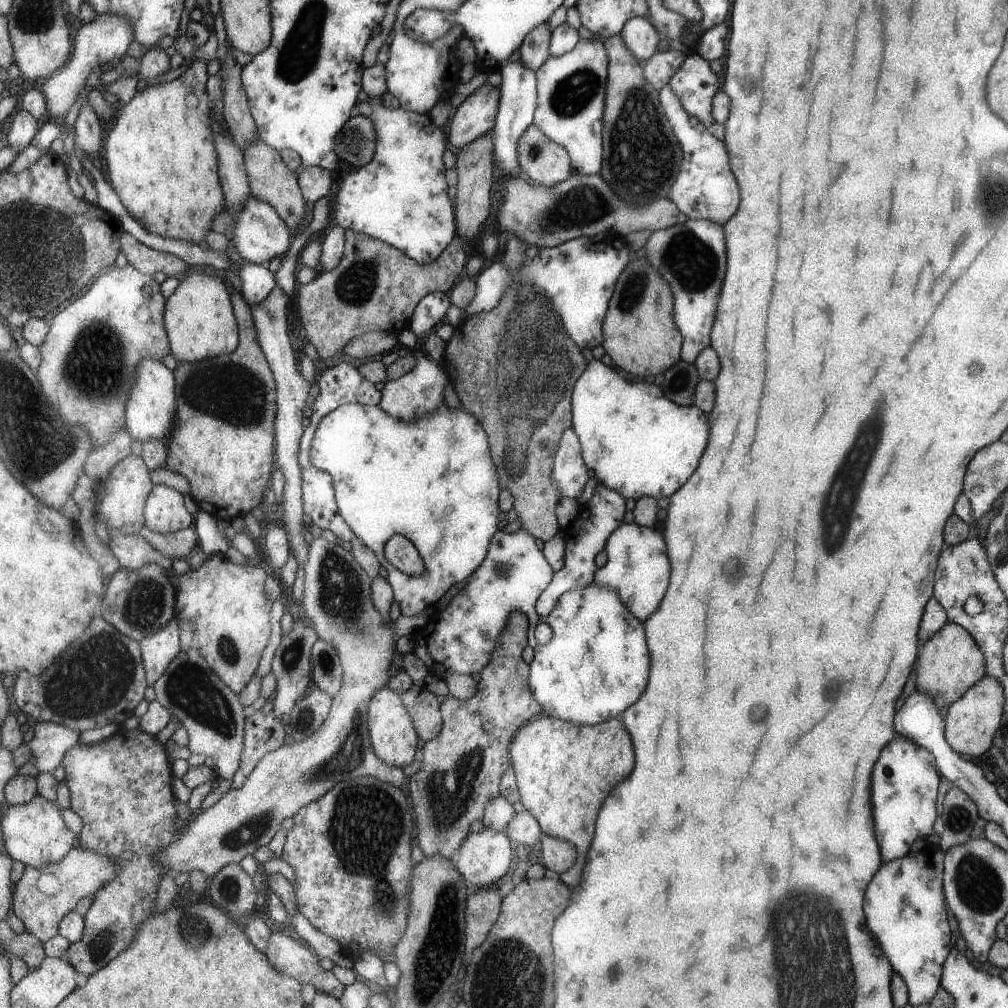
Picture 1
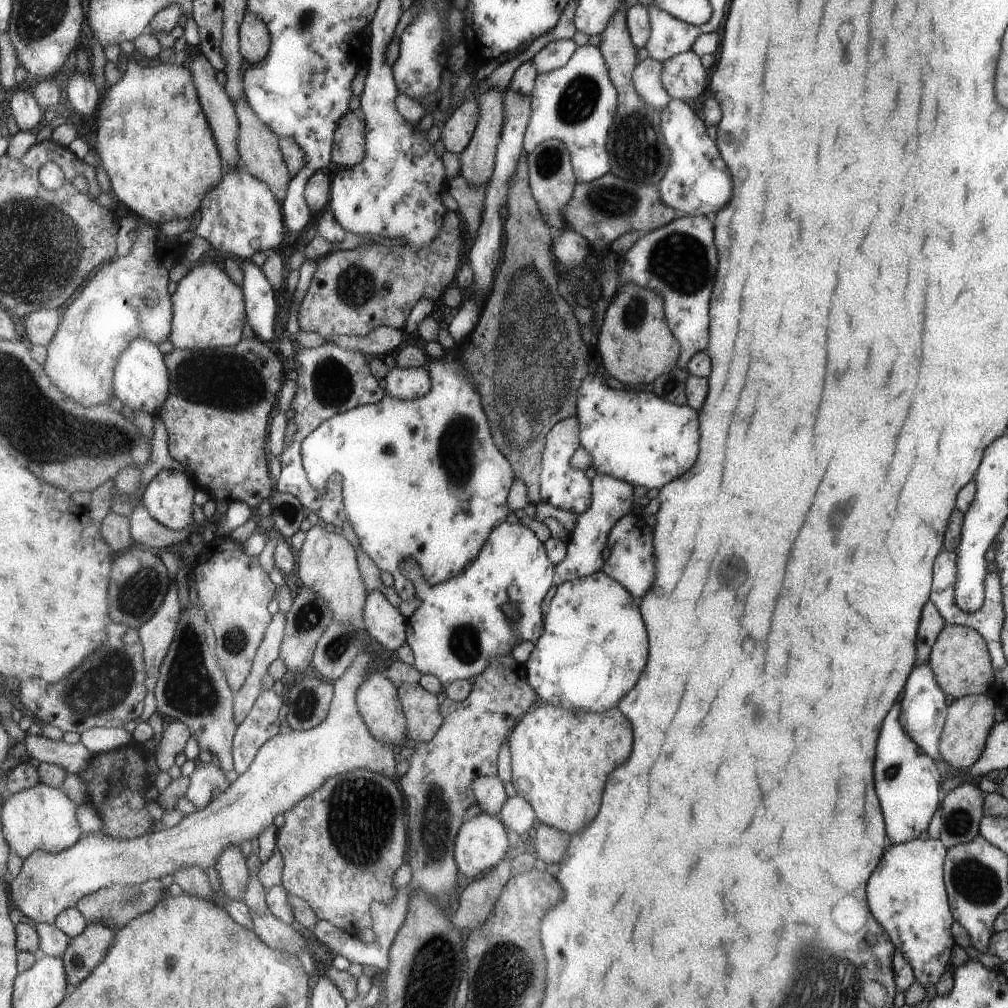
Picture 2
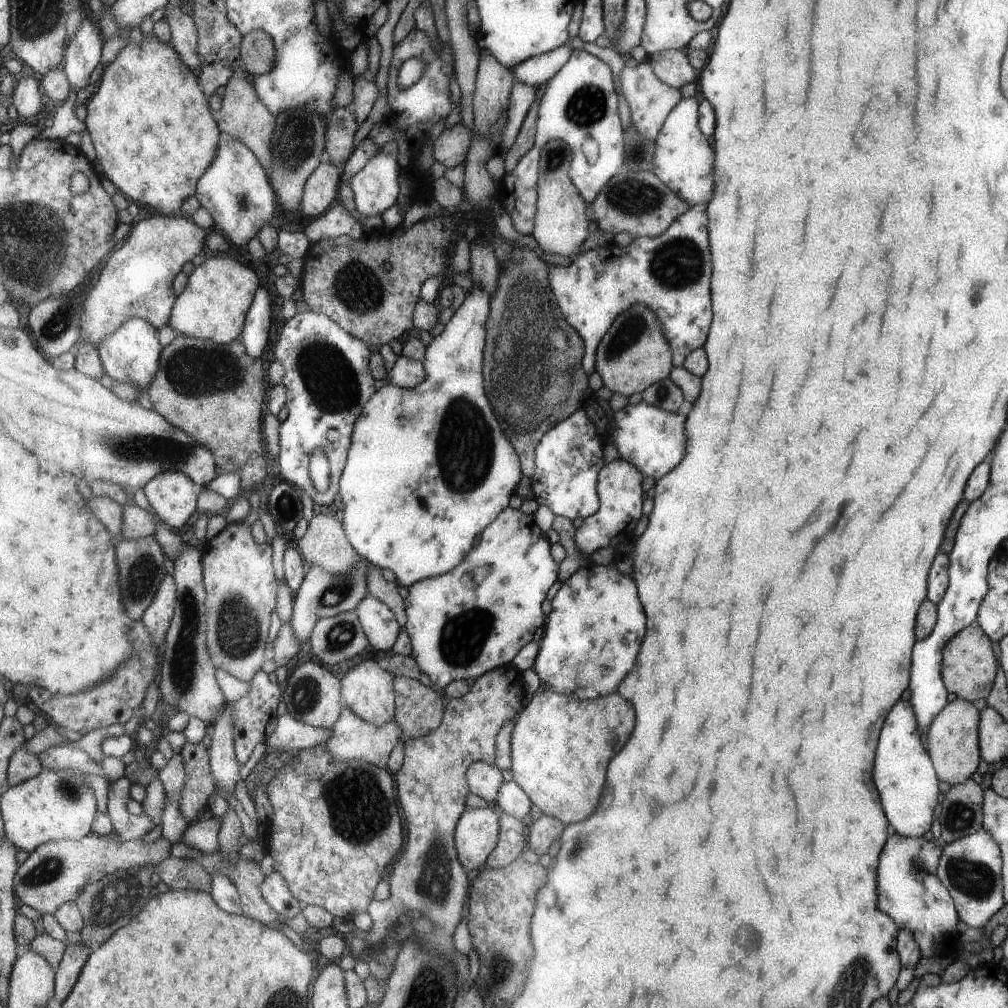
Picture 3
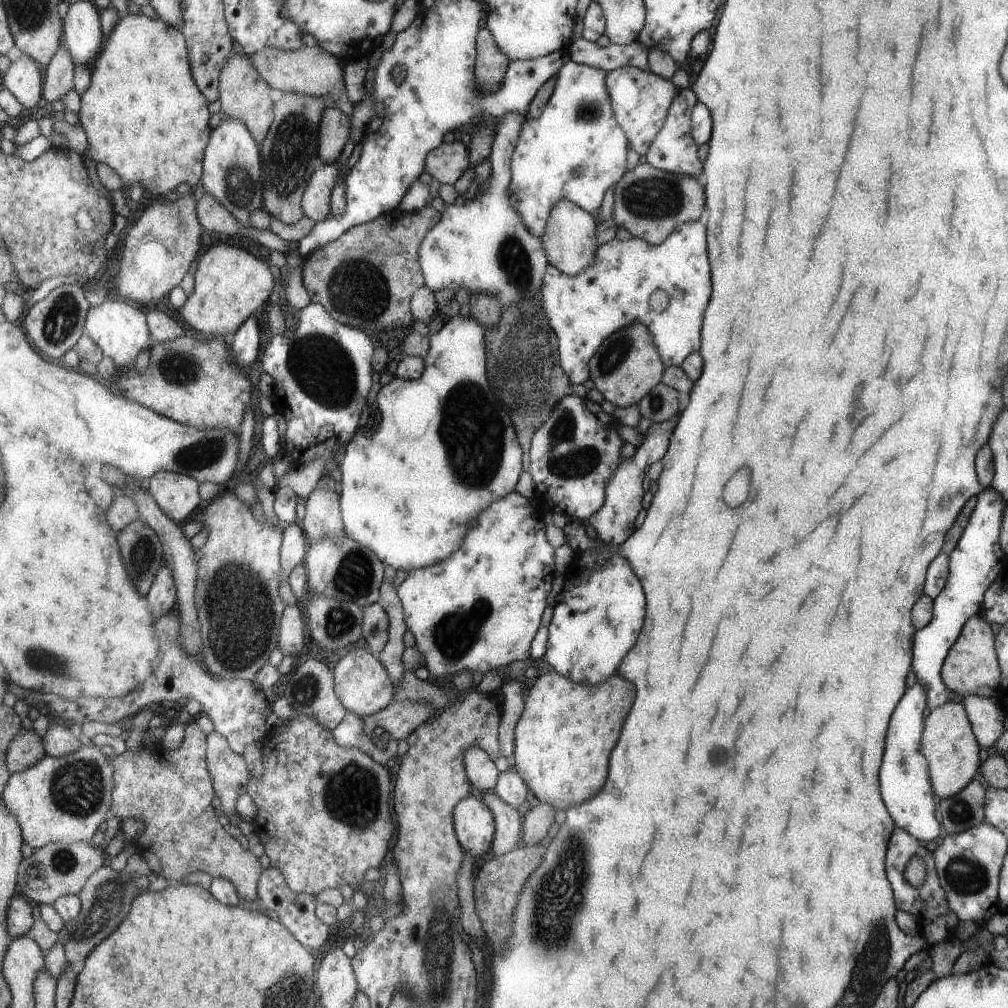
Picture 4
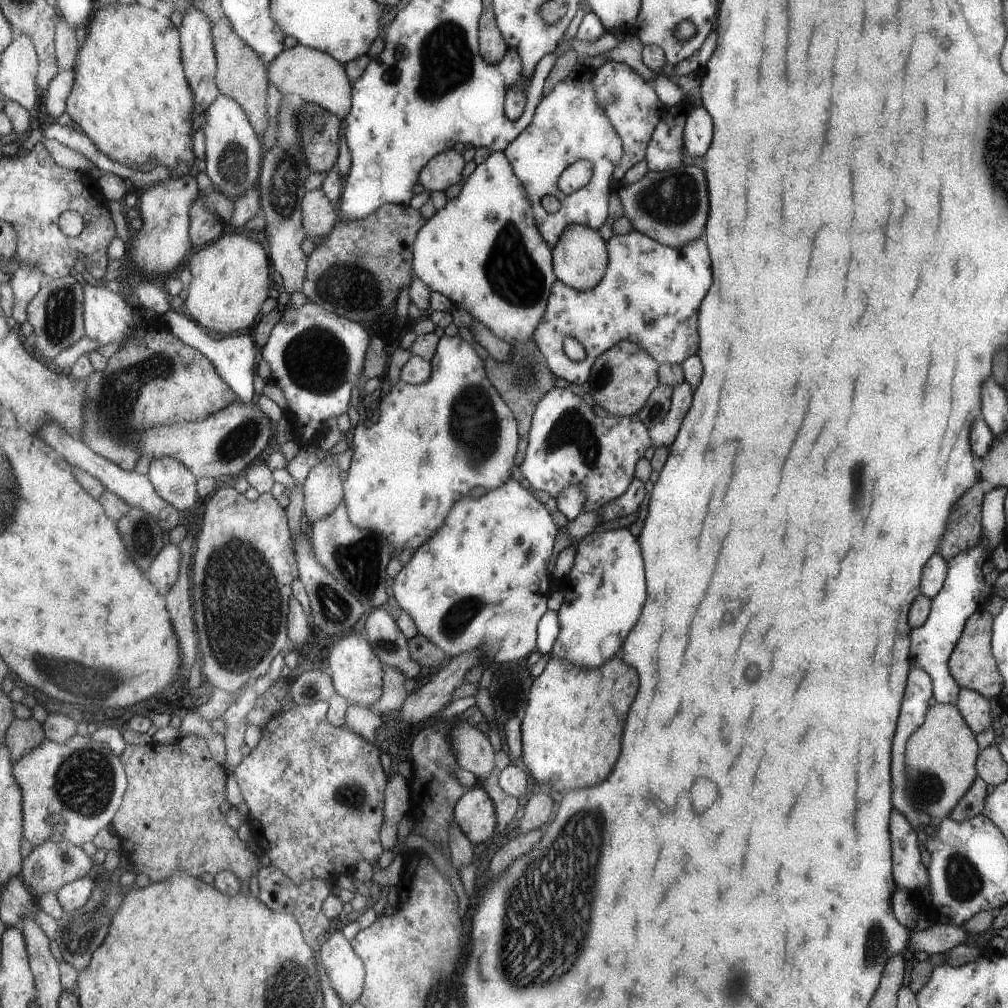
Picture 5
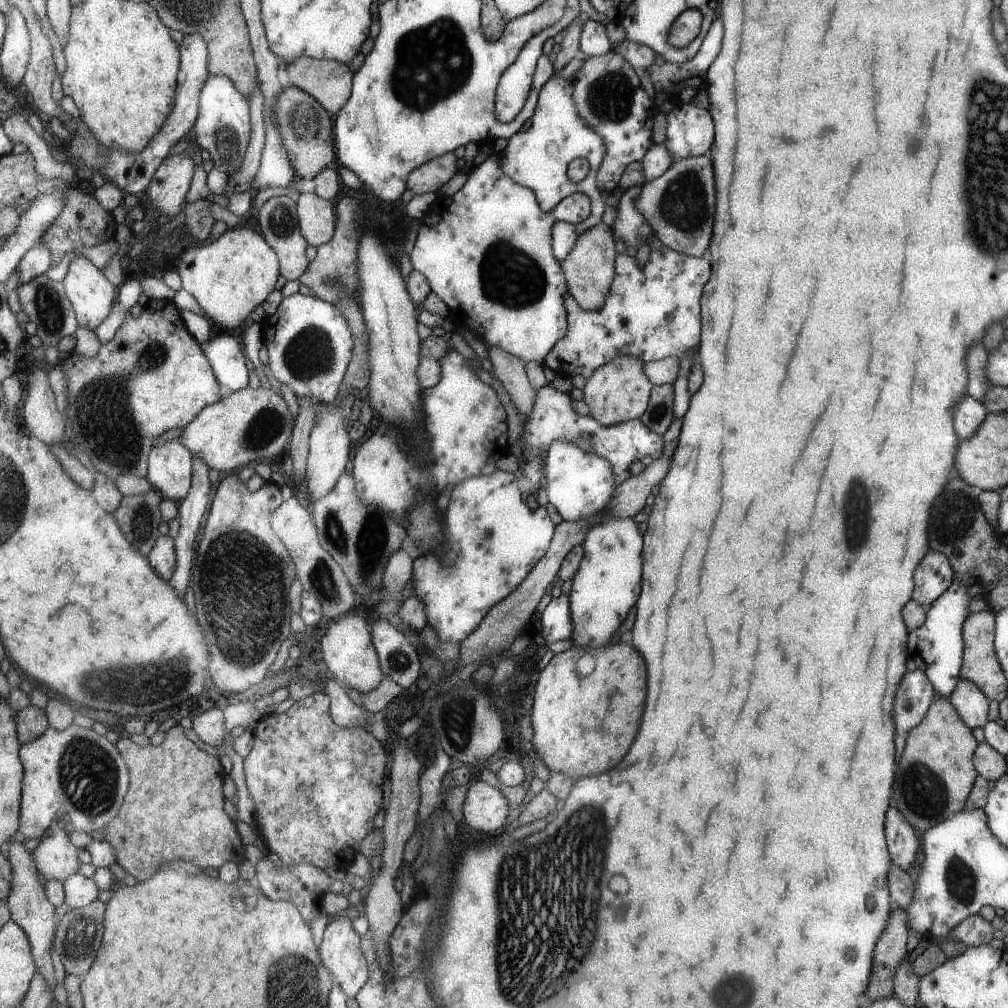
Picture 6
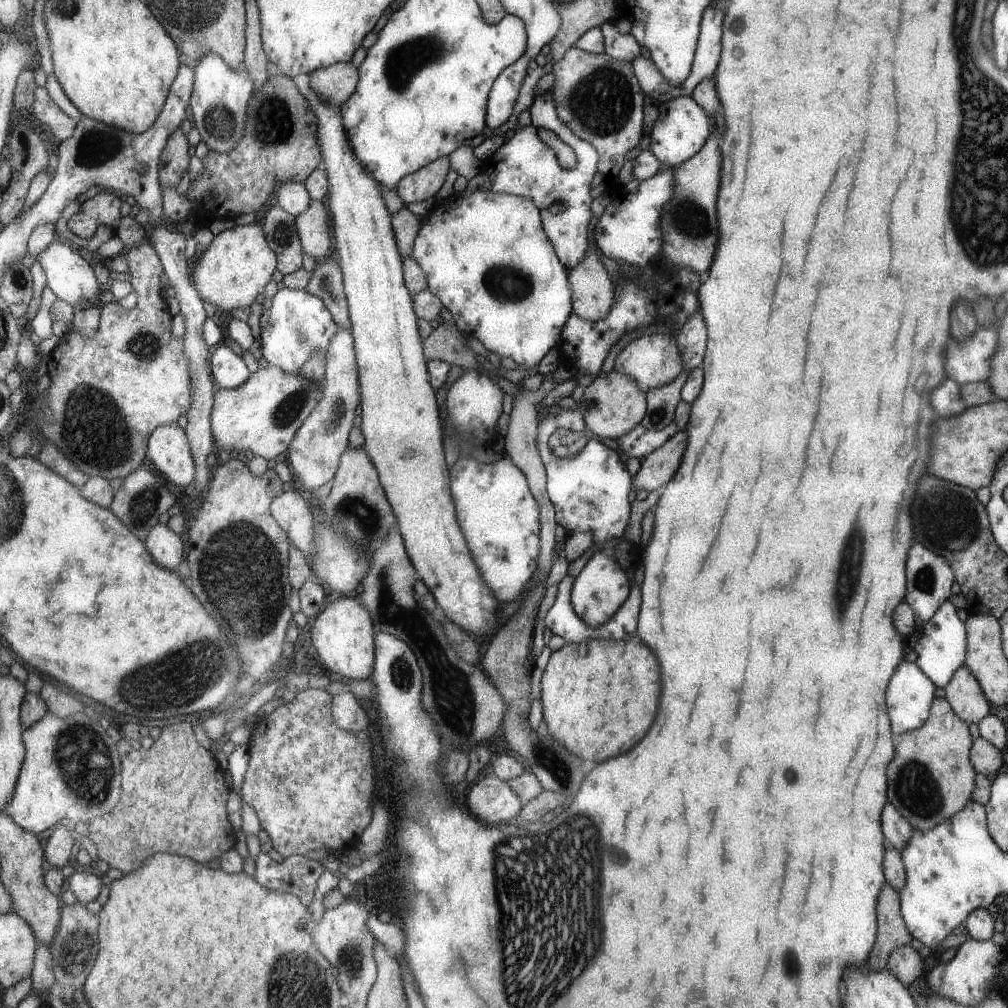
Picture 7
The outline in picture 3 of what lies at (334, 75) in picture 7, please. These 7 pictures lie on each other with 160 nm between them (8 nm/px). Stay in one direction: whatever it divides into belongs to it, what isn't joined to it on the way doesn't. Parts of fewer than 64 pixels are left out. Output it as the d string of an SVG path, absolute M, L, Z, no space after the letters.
M262 30L245 33L240 38L240 60L255 77L268 72L274 65L274 46Z

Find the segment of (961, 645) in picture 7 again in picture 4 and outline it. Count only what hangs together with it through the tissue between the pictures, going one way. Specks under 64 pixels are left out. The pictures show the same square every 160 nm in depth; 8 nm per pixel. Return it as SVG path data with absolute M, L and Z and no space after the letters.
M989 486L977 495L971 518L967 522L955 550L948 556L948 578L943 590L933 600L931 622L917 630L917 644L913 644L913 670L917 682L927 689L930 710L949 701L961 702L962 697L952 693L940 677L940 668L955 639L960 635L966 620L976 615L983 608L983 592L999 576L1002 569L1002 553L998 534L1002 523L1005 500L993 487Z

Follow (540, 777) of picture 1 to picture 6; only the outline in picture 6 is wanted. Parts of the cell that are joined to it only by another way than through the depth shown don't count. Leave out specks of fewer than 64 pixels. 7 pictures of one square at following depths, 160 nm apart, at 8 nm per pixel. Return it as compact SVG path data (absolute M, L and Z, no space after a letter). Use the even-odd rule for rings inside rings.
M627 644L605 646L599 650L573 648L554 654L539 671L530 707L533 731L527 748L537 754L549 771L563 773L574 781L579 776L607 772L625 756L631 746L645 698L643 658ZM575 652L589 654L593 670L577 676ZM603 716L603 720L601 720ZM613 722L613 724L611 724Z

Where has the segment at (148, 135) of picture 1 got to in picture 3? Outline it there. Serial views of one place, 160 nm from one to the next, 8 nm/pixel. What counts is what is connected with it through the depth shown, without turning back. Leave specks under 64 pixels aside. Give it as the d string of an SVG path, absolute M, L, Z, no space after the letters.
M152 34L151 38L142 37L141 44L135 44L130 39L128 45L119 53L119 56L105 70L100 80L97 92L94 92L85 103L87 108L87 118L85 120L88 126L90 136L96 148L96 161L101 163L104 170L104 176L107 176L129 202L134 202L138 206L147 206L156 210L161 215L175 215L179 213L179 208L185 204L187 198L196 196L200 178L212 167L213 161L217 158L220 147L219 136L221 136L221 124L219 124L218 115L213 113L209 106L209 97L202 88L199 78L192 71L189 65L184 63L178 50L171 44L165 44L163 40Z

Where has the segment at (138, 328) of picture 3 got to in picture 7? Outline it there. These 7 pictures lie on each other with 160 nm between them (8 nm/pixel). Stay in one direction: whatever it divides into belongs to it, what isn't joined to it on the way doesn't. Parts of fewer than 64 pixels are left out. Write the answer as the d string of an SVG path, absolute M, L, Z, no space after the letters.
M57 239L43 250L38 257L28 252L27 256L21 260L21 263L27 268L31 268L35 262L40 263L45 270L47 285L55 292L57 298L68 302L77 310L98 305L99 294L106 289L106 286L99 284L93 266L81 254L75 252L73 245Z

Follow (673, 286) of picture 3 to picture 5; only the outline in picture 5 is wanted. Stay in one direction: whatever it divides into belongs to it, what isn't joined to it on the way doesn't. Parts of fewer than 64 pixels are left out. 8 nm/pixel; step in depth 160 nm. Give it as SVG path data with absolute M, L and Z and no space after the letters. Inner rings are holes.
M633 230L624 235L613 235L608 242L608 264L600 282L593 288L578 291L563 284L559 279L555 280L551 286L543 320L535 328L532 338L543 353L552 373L573 384L581 385L586 382L597 356L623 339L640 345L659 364L681 364L687 356L697 352L697 308L709 284L711 284L711 266L703 238L693 240L693 244L689 242L683 247L671 248L660 245L648 236ZM565 337L574 338L584 348L585 356L581 360L572 361L565 356L563 349Z

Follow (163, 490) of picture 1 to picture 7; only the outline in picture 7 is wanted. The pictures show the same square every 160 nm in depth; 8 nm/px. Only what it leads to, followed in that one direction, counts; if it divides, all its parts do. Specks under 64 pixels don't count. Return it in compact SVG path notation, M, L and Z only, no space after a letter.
M177 423L152 432L148 458L175 488L183 489L194 482L197 465L192 444L186 430L181 430Z

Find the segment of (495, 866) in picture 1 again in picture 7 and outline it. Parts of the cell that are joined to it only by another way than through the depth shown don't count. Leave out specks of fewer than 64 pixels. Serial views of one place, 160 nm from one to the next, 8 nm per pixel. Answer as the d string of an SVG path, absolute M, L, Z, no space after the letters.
M493 774L476 782L466 796L466 807L485 825L506 824L523 806L509 784Z

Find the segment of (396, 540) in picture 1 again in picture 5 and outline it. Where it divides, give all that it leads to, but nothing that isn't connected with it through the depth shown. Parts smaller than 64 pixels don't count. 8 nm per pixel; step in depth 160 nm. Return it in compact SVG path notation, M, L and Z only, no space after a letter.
M507 479L500 487L491 489L490 491L480 491L483 496L479 498L461 498L455 506L453 512L449 512L449 516L445 518L445 524L437 530L437 534L433 534L433 540L429 540L429 544L423 544L417 552L414 552L410 560L405 566L399 569L399 572L389 582L389 593L394 596L397 604L405 611L412 620L419 635L424 636L434 647L442 650L447 659L460 655L461 653L471 651L477 647L485 648L483 664L486 662L513 662L523 660L536 648L536 628L537 622L543 618L545 610L545 600L547 594L550 594L549 587L551 581L549 574L547 574L547 562L551 556L551 546L555 543L555 538L558 534L555 524L551 522L549 512L545 510L543 504L539 504L529 492L527 492L527 485L517 484L515 479Z

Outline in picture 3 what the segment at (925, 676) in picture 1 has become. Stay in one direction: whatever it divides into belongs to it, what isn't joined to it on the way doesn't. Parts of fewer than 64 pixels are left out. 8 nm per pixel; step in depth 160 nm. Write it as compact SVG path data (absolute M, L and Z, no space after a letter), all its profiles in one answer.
M975 623L962 628L948 640L944 646L940 672L948 692L970 703L984 702L997 672L997 662L993 654L995 648L991 648L991 641Z

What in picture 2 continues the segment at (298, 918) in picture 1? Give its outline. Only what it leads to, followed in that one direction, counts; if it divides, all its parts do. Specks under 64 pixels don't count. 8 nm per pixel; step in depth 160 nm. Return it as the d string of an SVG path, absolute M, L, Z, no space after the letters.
M507 653L494 656L488 666L471 680L471 691L461 702L445 697L440 702L441 726L424 743L413 744L415 752L409 756L409 768L398 778L405 792L408 815L408 859L411 880L387 904L372 904L375 941L369 946L347 946L337 944L337 927L330 922L319 920L309 929L313 936L334 956L349 956L349 963L367 964L386 970L388 948L397 929L403 922L408 905L408 894L421 889L433 896L441 904L455 902L457 891L456 860L453 860L453 840L463 823L463 815L468 806L476 804L472 782L481 776L495 777L500 746L507 742L509 728L513 728L520 718L530 710L529 704L538 700L525 676L515 674L525 672L523 663L517 663Z

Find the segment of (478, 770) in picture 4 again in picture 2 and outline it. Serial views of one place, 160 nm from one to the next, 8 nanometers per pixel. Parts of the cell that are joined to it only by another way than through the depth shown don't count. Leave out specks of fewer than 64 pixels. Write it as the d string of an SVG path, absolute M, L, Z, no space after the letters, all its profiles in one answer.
M481 776L472 782L472 791L481 813L497 817L507 800L503 783L495 777Z

